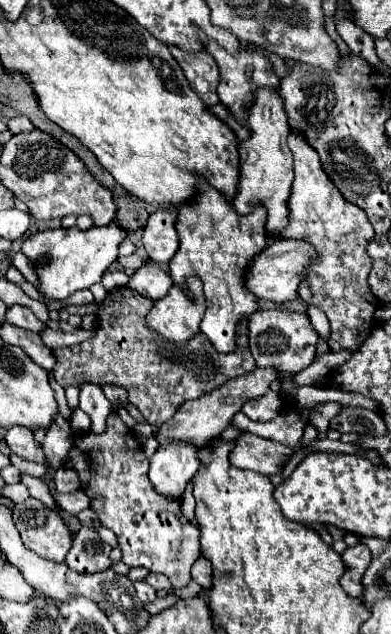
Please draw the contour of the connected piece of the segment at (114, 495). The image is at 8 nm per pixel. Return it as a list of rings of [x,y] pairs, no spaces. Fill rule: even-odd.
[[[111,411],[105,431],[101,435],[93,435],[93,431],[77,431],[73,437],[73,447],[71,453],[63,459],[63,465],[77,471],[79,481],[81,481],[81,491],[89,497],[89,509],[93,509],[101,521],[103,527],[111,529],[117,535],[119,547],[123,551],[121,561],[127,563],[129,567],[145,567],[155,573],[163,573],[169,577],[171,585],[175,589],[185,587],[191,581],[191,567],[201,555],[201,545],[199,545],[199,527],[193,525],[181,509],[181,503],[173,503],[173,499],[161,499],[157,491],[153,491],[153,483],[149,483],[149,459],[137,439],[137,435],[123,423],[123,419]],[[191,527],[191,559],[179,559],[179,551],[183,545],[183,529]]]

